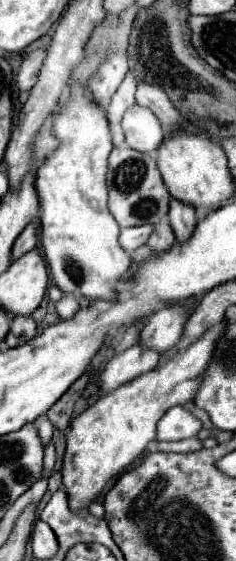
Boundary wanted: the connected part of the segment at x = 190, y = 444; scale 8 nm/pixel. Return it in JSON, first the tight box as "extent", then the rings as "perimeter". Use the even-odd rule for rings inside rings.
{"extent":[158,438,203,453],"perimeter":[[[197,438],[184,439],[176,442],[158,442],[158,450],[162,452],[188,453],[203,448],[201,440]]]}

